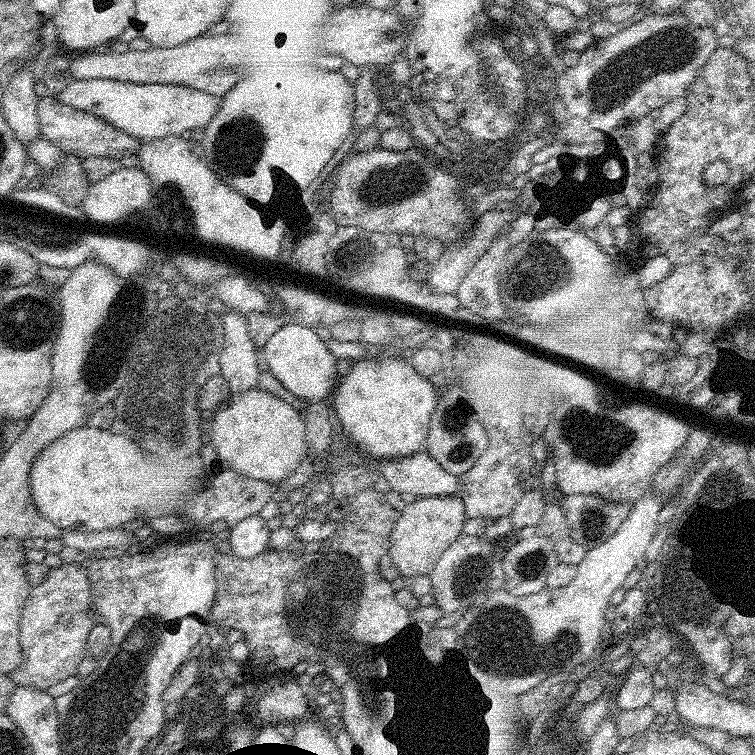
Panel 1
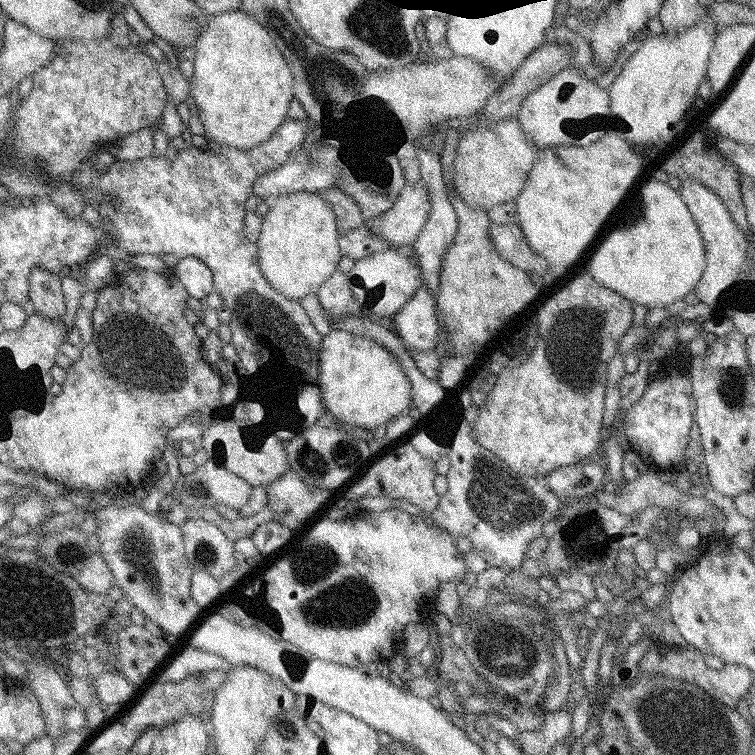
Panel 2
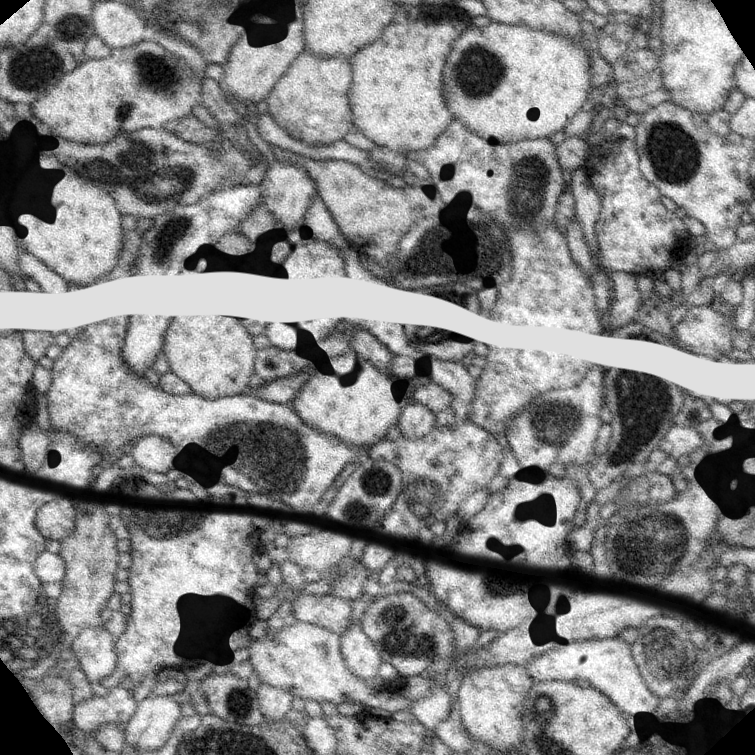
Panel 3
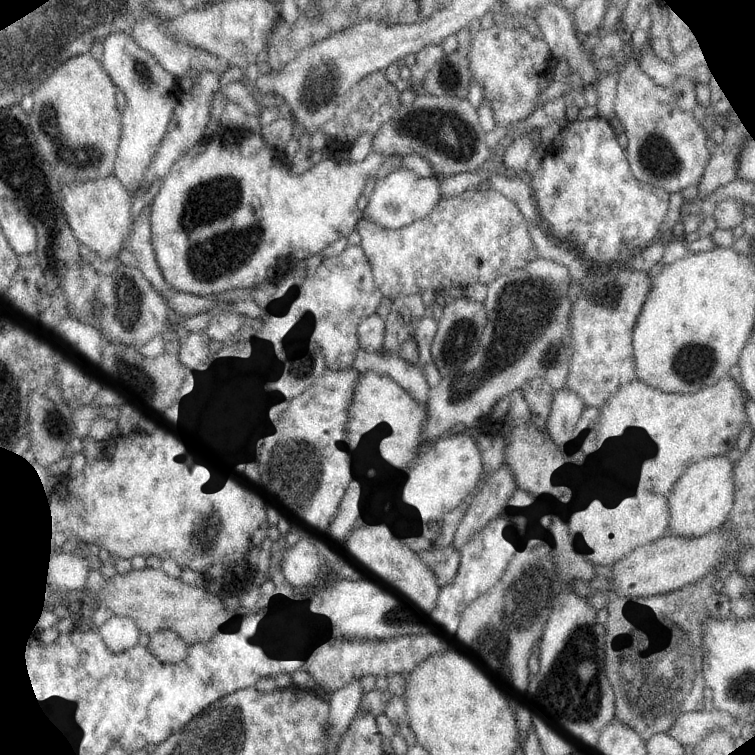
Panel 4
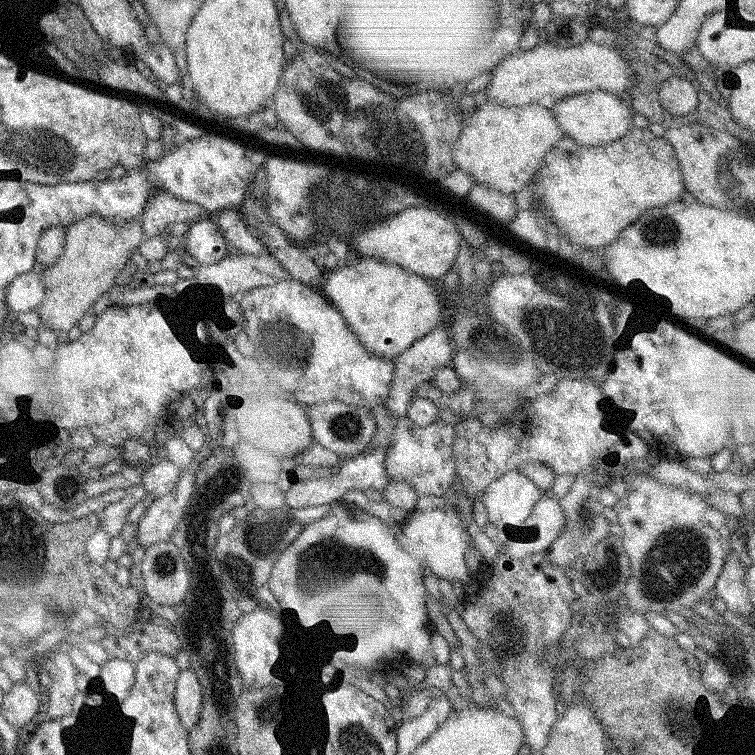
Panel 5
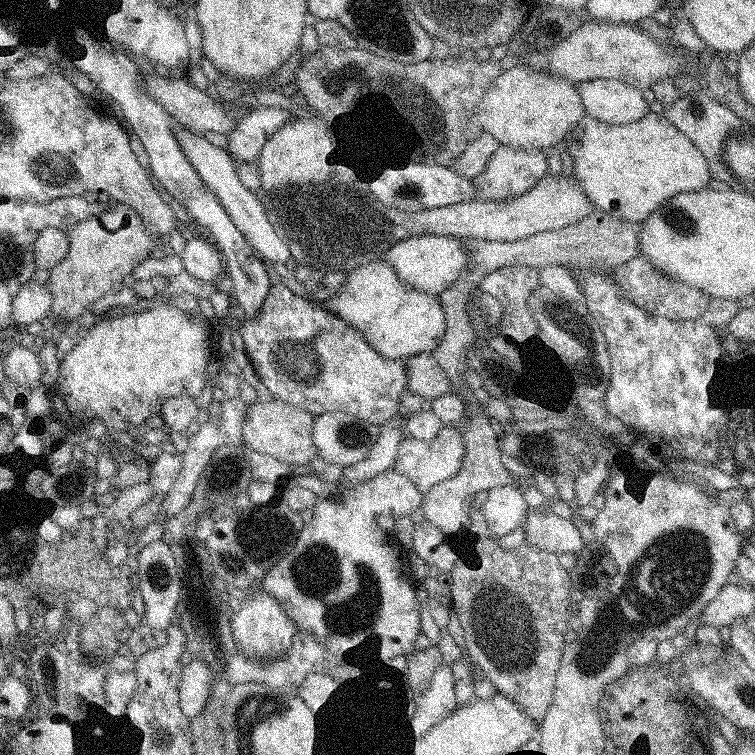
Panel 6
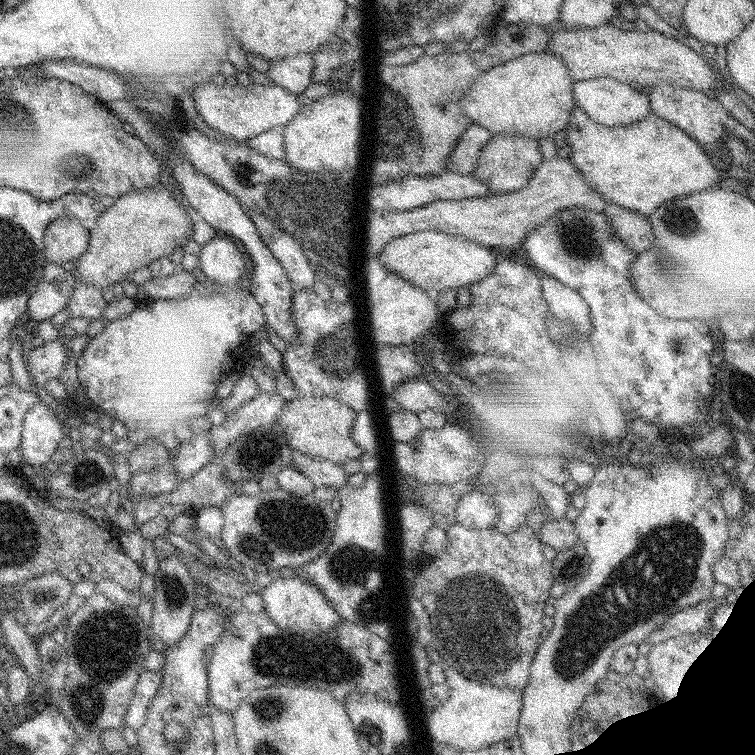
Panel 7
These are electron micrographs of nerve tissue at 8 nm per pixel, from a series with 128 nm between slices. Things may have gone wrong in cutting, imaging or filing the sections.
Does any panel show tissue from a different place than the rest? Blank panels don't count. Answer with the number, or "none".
none

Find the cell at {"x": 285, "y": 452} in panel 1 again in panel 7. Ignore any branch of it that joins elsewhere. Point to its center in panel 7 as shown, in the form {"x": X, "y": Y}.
{"x": 332, "y": 135}

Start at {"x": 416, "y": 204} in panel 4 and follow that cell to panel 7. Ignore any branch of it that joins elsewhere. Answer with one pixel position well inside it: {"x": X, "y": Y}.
{"x": 477, "y": 510}

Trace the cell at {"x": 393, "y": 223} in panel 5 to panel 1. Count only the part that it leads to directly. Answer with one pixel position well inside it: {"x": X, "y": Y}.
{"x": 298, "y": 359}

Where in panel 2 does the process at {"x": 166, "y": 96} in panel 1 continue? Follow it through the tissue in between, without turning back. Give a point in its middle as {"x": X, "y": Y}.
{"x": 658, "y": 83}

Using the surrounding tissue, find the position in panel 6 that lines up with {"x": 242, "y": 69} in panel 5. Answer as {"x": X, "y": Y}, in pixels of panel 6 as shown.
{"x": 250, "y": 50}

